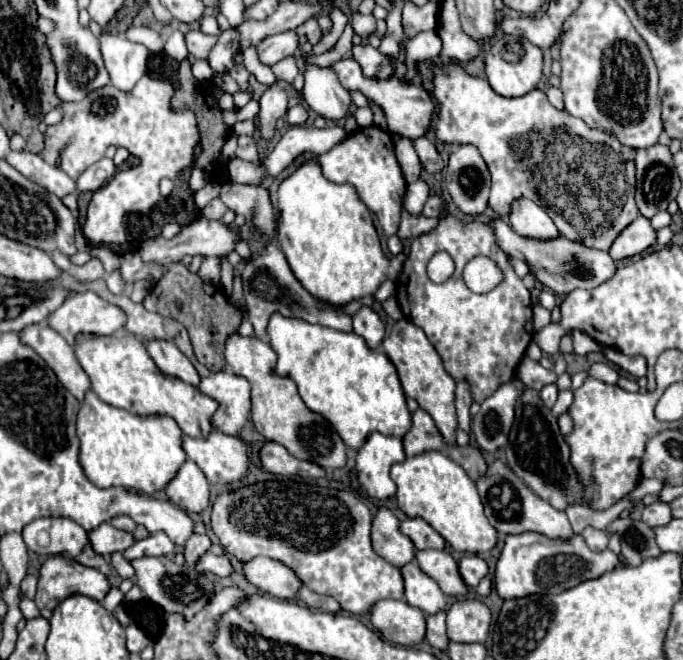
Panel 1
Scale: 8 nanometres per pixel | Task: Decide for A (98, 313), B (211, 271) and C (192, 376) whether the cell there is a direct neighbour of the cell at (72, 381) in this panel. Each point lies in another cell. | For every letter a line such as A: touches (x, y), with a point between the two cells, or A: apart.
A: touches (58, 333)
B: apart
C: apart

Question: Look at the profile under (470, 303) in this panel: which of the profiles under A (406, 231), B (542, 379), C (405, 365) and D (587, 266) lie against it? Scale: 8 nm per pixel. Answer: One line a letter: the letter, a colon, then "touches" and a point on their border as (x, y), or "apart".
A: touches (427, 233)
B: touches (517, 364)
C: touches (433, 347)
D: touches (497, 241)

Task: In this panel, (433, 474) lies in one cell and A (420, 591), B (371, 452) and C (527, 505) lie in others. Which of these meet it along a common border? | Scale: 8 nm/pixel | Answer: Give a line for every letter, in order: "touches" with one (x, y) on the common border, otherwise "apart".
A: apart
B: touches (391, 476)
C: touches (484, 511)

